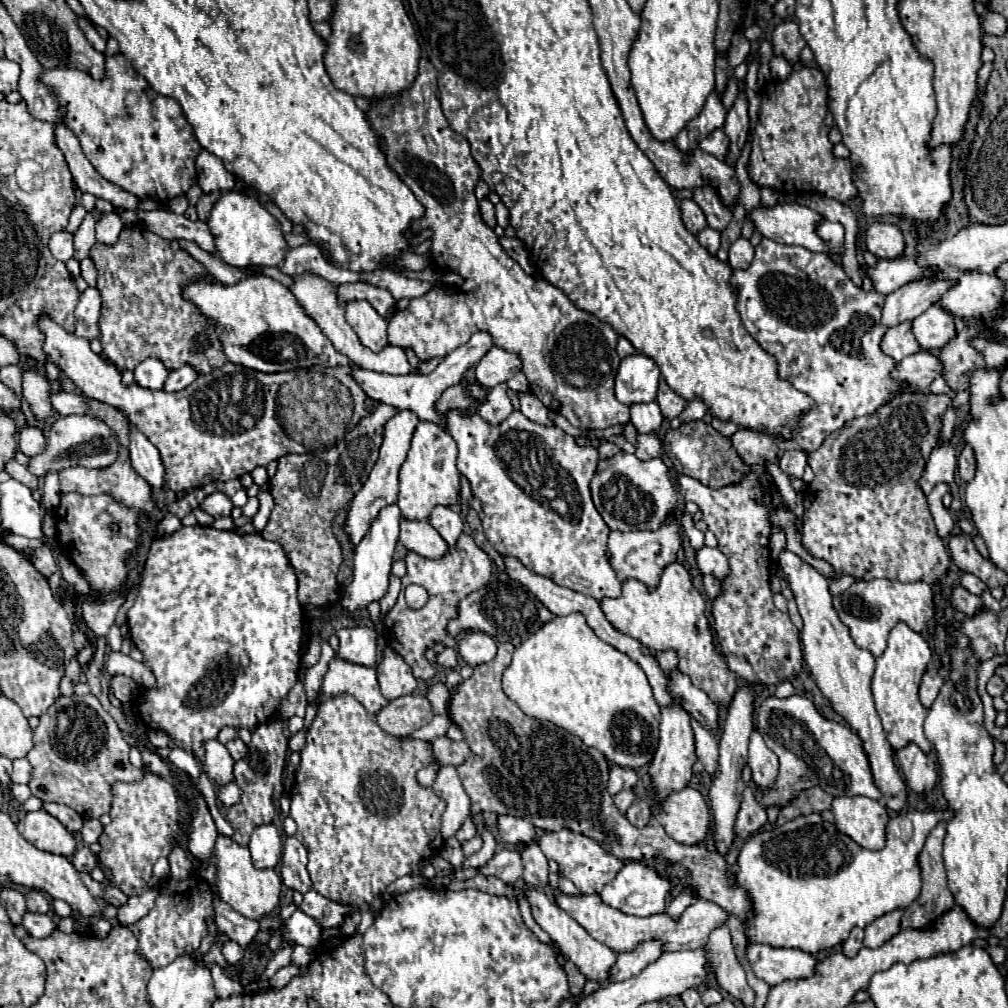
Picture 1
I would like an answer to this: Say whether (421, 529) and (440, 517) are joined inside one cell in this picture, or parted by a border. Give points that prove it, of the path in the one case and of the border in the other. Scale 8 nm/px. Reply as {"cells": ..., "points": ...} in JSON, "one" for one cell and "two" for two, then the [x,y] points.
{"cells":"two","points":[[428,519],[429,524],[447,542],[448,547]]}

